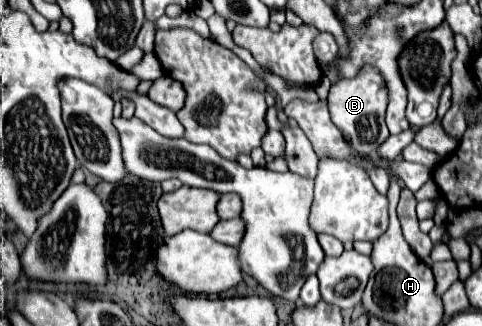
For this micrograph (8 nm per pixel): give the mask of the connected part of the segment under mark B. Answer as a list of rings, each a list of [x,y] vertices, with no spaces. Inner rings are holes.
[[[362,66],[362,70],[350,80],[338,80],[332,84],[328,94],[328,108],[332,122],[352,138],[352,148],[360,154],[372,156],[374,150],[388,138],[388,128],[384,122],[388,106],[386,80],[374,66]]]

